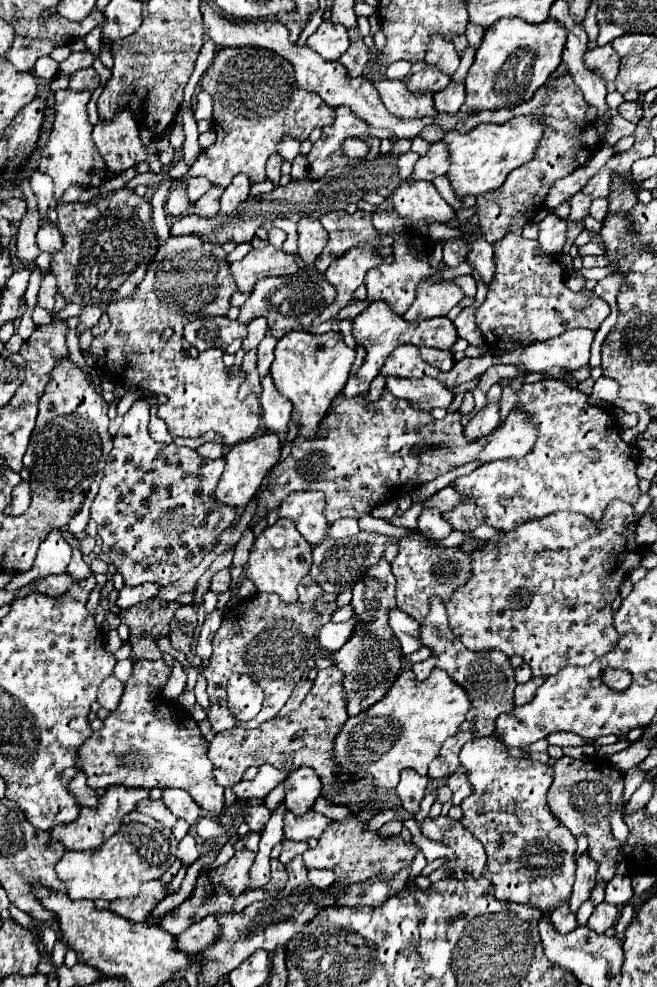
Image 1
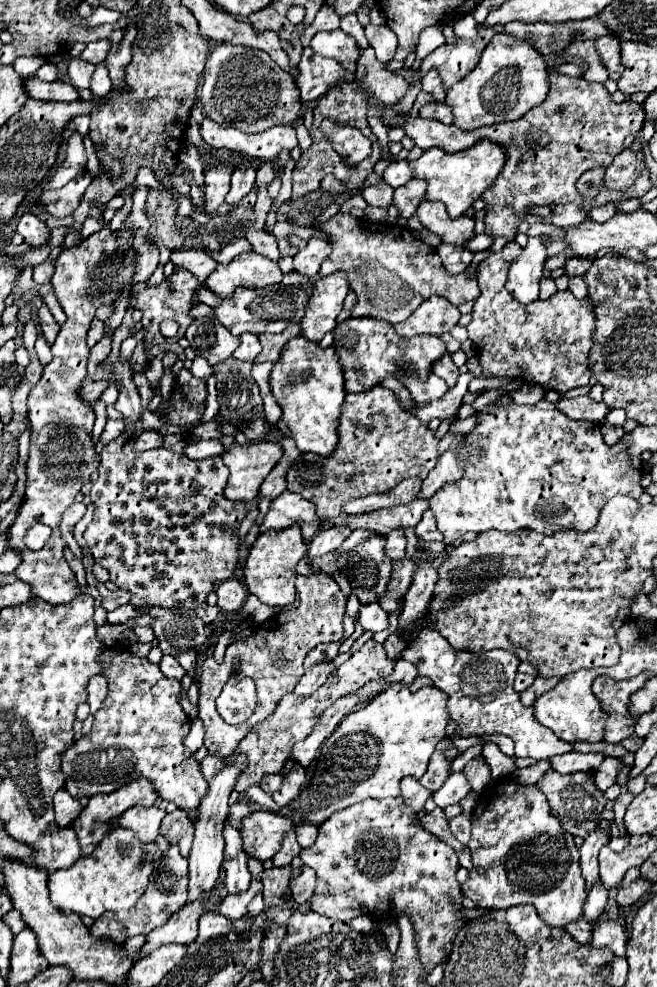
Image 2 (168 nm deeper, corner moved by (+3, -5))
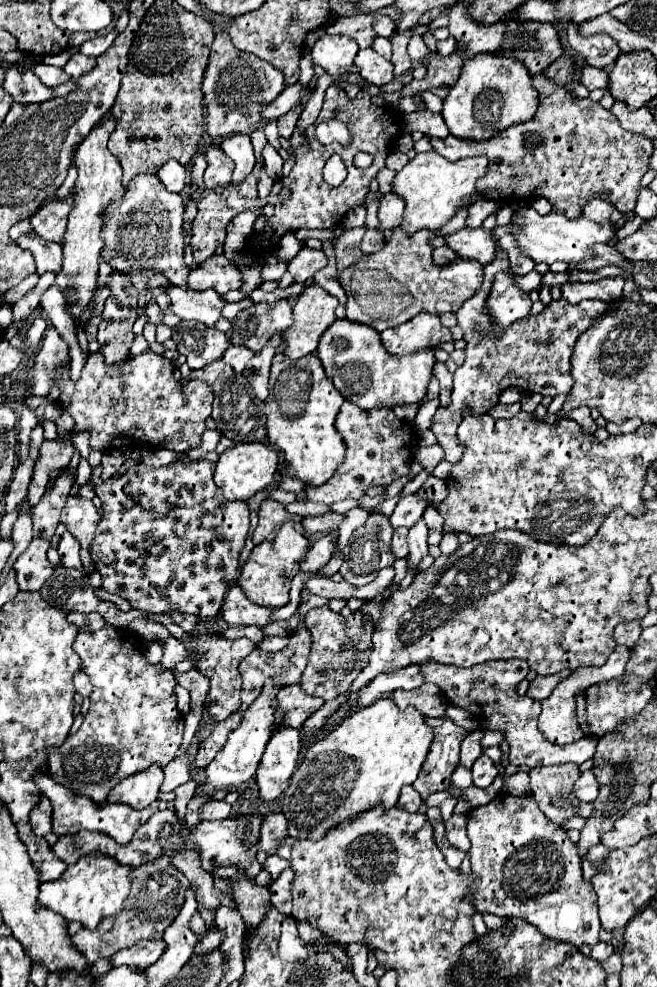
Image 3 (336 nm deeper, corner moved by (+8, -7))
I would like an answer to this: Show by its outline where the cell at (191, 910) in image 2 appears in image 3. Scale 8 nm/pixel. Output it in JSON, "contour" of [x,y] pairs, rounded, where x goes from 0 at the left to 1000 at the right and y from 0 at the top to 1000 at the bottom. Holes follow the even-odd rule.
{"contour":[[[215,953],[215,955],[205,955],[202,959],[193,959],[181,966],[175,966],[166,974],[172,980],[181,980],[181,978],[205,978],[205,980],[227,980],[230,976],[236,976],[248,966],[248,953]]]}

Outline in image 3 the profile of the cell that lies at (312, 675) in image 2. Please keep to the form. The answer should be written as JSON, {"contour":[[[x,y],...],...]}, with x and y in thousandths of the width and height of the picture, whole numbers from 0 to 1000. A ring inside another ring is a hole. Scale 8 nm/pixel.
{"contour":[[[498,613],[473,617],[464,623],[461,633],[473,639],[473,662],[470,662],[470,670],[467,676],[461,680],[458,686],[458,694],[461,700],[489,706],[489,708],[504,708],[513,706],[516,702],[525,702],[534,694],[534,690],[546,684],[549,678],[559,676],[562,670],[562,662],[568,658],[565,645],[571,639],[568,627],[559,627],[556,621],[540,619],[534,621],[534,625],[519,625],[519,621],[504,619]]]}

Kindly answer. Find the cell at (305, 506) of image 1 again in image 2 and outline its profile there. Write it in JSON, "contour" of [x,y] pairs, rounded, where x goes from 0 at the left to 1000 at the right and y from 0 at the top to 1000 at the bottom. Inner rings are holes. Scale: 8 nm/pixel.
{"contour":[[[432,497],[423,502],[414,512],[408,522],[402,524],[402,530],[396,532],[396,538],[411,538],[411,536],[435,536],[444,530],[451,530],[460,536],[463,548],[472,548],[484,538],[487,538],[487,528],[481,524],[481,514],[475,508],[466,508],[454,499]]]}

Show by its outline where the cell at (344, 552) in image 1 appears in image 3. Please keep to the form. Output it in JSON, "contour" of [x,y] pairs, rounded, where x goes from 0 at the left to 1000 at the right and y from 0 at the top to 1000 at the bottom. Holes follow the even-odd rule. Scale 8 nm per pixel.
{"contour":[[[607,534],[607,536],[601,536],[601,540],[598,540],[598,560],[601,560],[601,564],[604,566],[610,566],[610,564],[619,564],[623,562],[623,554],[619,554],[619,534]]]}

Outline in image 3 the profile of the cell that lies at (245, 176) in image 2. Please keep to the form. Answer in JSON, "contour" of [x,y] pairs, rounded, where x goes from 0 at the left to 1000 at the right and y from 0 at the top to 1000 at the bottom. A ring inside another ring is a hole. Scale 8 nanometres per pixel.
{"contour":[[[352,135],[342,137],[336,141],[336,149],[339,153],[358,163],[358,175],[355,175],[355,183],[370,183],[370,179],[376,179],[385,169],[388,169],[388,157],[385,157],[385,147],[376,135]]]}

